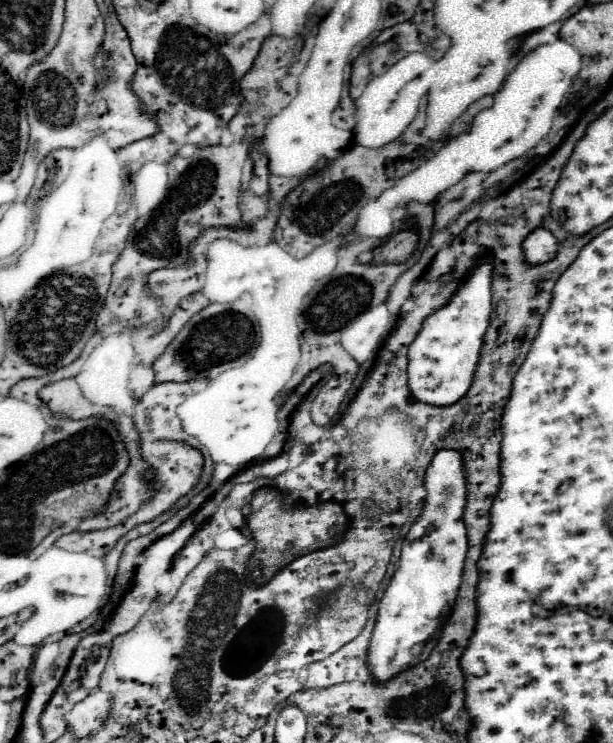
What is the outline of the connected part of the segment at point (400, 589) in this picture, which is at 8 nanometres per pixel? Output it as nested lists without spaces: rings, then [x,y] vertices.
[[[453,448],[435,452],[425,472],[423,486],[427,490],[423,512],[405,536],[401,548],[401,566],[393,574],[389,588],[379,602],[379,616],[369,646],[369,672],[373,672],[375,680],[389,680],[389,676],[395,676],[401,672],[401,668],[409,668],[409,664],[418,664],[425,660],[425,656],[429,656],[437,644],[441,628],[451,616],[453,600],[457,598],[461,584],[461,572],[467,554],[465,524],[461,520],[467,498],[463,452]]]

